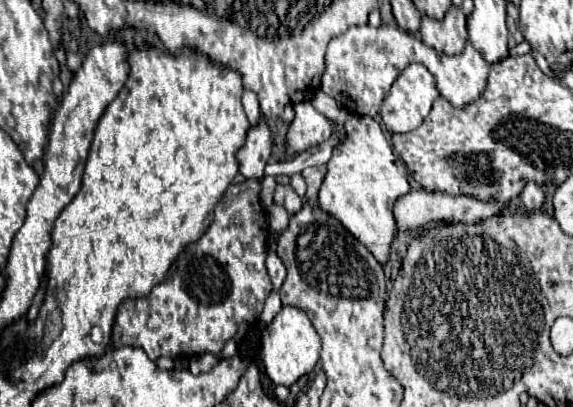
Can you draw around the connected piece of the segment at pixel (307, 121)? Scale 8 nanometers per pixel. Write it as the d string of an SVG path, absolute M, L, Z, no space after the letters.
M301 101L295 105L295 119L287 133L287 151L301 153L327 141L333 133L333 123L319 113L311 101Z

